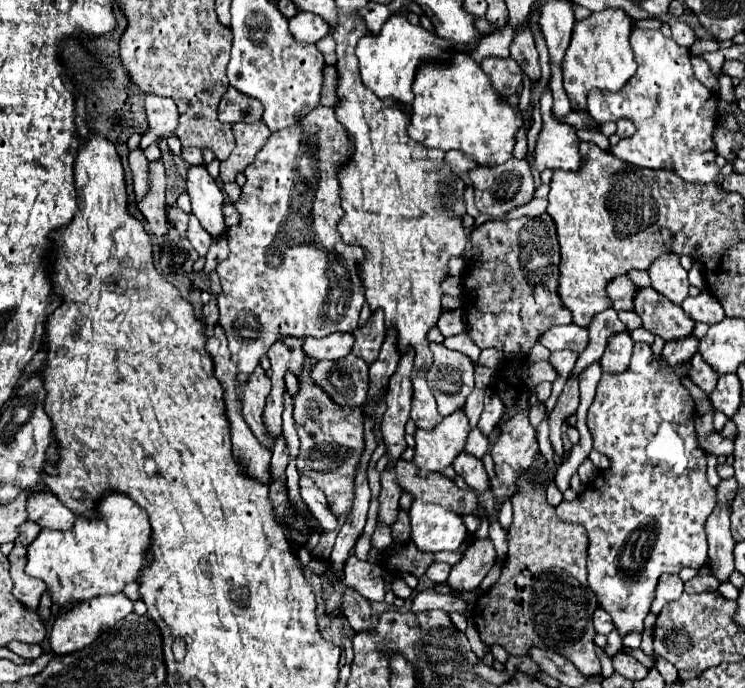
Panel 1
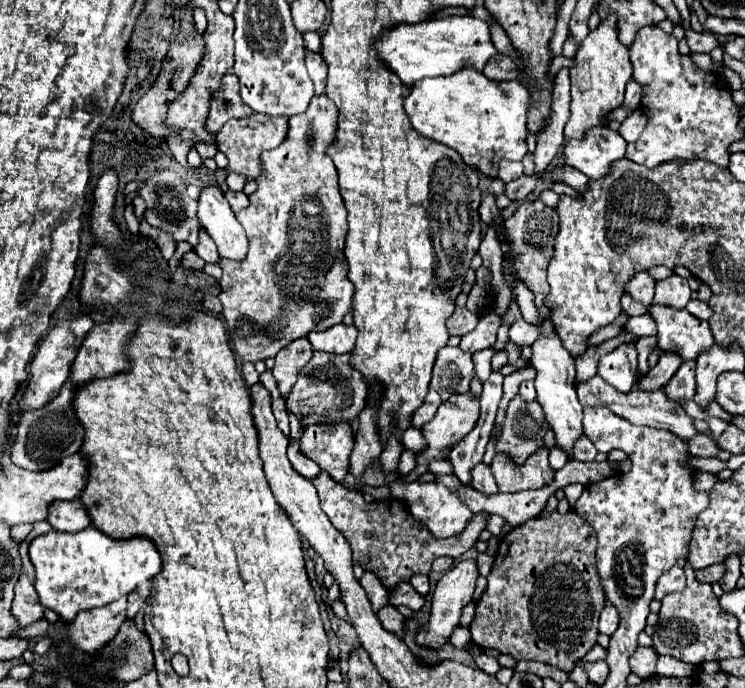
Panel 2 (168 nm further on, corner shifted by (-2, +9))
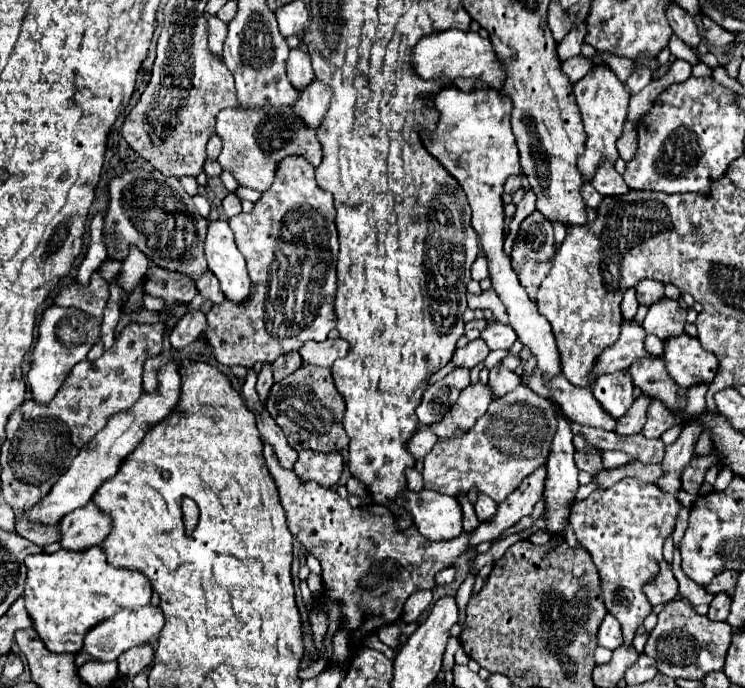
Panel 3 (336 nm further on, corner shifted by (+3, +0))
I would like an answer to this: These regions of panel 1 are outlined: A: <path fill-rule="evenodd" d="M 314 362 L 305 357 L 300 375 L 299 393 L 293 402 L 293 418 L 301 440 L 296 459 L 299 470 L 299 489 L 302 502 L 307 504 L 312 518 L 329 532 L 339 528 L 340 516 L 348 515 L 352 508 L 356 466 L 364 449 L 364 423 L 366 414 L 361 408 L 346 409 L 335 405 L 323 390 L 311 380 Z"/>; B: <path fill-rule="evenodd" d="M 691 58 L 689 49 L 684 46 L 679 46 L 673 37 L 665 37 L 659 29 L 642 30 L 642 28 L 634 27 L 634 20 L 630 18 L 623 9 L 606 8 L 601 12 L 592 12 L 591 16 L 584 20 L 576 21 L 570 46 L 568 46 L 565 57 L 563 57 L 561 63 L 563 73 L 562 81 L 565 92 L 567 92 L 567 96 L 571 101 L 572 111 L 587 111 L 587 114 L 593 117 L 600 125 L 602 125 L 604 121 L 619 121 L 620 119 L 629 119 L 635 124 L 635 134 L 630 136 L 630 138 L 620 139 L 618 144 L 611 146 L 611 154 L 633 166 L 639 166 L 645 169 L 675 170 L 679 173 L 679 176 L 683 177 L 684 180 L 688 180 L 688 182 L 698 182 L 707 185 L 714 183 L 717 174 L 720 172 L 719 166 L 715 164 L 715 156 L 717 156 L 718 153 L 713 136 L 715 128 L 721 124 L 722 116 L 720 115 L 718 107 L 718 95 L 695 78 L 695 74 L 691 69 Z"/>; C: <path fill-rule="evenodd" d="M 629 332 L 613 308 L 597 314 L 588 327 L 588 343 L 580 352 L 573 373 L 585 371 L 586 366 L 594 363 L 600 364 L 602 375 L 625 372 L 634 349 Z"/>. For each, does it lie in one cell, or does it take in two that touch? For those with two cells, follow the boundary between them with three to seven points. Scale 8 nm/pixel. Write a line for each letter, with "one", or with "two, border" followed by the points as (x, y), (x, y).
A: two, border (300, 473), (307, 473), (322, 490), (326, 497), (328, 508), (336, 518)
B: two, border (634, 27), (628, 41), (636, 70), (618, 92), (594, 90), (587, 97), (586, 110)
C: two, border (628, 333), (615, 333), (609, 339), (605, 351), (598, 362)

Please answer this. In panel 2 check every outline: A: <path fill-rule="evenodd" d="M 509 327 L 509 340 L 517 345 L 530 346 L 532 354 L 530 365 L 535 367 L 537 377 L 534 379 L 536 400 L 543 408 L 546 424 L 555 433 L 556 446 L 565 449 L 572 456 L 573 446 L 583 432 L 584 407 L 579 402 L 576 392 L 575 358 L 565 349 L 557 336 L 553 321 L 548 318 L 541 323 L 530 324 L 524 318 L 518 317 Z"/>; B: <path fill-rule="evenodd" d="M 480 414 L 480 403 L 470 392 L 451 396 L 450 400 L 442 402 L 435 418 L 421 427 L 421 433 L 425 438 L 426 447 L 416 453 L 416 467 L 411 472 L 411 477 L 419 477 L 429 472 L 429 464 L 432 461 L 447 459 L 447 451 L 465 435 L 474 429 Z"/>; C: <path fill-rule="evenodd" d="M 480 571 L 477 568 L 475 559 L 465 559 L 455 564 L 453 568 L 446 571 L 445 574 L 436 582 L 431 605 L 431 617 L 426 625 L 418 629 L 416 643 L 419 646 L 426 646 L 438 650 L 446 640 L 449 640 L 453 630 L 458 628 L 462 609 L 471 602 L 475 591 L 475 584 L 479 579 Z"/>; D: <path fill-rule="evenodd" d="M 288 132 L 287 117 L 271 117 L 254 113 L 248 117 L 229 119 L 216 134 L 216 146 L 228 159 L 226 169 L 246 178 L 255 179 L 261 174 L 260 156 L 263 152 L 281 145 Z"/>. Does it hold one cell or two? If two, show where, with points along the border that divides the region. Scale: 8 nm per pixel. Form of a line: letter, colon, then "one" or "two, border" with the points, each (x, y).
A: two, border (556, 336), (540, 336), (530, 346)
B: one
C: one
D: one

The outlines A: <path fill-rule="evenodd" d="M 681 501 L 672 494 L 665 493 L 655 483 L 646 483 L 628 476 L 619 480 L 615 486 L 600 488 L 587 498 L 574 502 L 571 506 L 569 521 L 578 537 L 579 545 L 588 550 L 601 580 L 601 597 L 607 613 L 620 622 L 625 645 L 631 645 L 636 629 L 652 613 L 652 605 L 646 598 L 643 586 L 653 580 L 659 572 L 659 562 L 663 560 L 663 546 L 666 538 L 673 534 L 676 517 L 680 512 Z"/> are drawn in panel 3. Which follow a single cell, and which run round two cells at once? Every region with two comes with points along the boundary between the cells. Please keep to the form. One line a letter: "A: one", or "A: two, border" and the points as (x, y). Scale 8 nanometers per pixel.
A: one

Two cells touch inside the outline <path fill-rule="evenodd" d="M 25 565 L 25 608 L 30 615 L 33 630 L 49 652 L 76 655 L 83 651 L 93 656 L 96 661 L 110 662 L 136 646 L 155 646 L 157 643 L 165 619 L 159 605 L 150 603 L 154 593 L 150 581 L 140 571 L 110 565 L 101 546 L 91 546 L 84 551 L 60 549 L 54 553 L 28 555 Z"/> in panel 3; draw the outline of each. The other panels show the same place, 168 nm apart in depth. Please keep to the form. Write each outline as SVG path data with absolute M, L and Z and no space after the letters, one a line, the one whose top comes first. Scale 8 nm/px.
M91 546L84 551L60 549L54 553L36 553L25 558L27 568L23 598L30 615L33 630L46 649L56 654L77 654L83 651L85 634L100 622L123 608L139 608L151 602L154 593L150 581L136 570L115 568L107 562L101 546Z
M148 603L139 608L123 608L85 634L83 652L93 656L96 661L117 660L120 655L124 655L124 652L136 646L147 644L155 646L164 624L165 619L159 605Z

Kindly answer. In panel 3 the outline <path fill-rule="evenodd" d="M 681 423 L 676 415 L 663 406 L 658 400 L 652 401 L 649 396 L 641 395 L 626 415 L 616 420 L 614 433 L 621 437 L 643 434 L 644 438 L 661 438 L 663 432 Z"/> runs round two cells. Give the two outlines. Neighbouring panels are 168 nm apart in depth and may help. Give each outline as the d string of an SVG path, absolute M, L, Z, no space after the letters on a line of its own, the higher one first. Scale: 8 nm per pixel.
M641 395L636 400L634 399L634 403L628 409L626 415L616 420L616 426L613 432L621 437L641 433L644 423L647 420L647 408L650 402L653 401L649 396Z
M656 400L650 402L647 408L647 420L644 423L641 434L648 439L661 438L663 432L673 426L678 426L680 423L680 419L671 410L668 410L668 407L663 406L662 402Z

